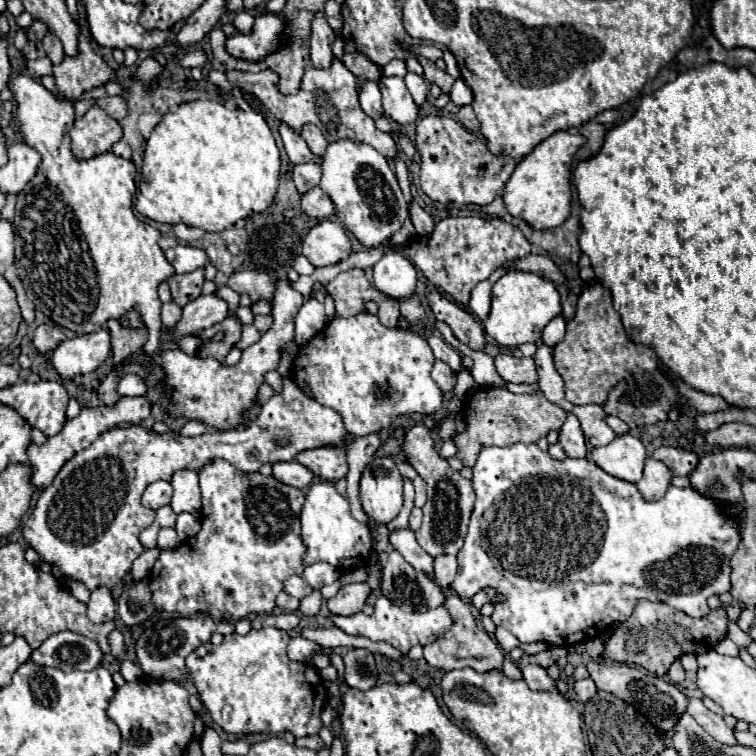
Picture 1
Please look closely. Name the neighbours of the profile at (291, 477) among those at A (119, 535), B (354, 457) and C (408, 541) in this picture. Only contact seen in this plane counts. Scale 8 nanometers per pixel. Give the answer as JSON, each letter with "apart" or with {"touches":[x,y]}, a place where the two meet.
{"A":{"touches":[283,461]},"B":"apart","C":"apart"}

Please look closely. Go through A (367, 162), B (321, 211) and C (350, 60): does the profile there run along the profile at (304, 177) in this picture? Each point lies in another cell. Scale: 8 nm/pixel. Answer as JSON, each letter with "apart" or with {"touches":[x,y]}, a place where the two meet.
{"A":{"touches":[321,174]},"B":{"touches":[310,188]},"C":"apart"}

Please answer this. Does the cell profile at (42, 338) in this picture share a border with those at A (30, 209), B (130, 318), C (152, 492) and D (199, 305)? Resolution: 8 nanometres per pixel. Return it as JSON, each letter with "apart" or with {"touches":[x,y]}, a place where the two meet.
{"A":{"touches":[56,323]},"B":"apart","C":"apart","D":"apart"}

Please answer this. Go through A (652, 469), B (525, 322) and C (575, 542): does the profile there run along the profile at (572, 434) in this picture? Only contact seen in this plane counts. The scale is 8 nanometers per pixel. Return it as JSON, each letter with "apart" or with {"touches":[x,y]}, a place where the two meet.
{"A":"apart","B":"apart","C":{"touches":[575,457]}}

